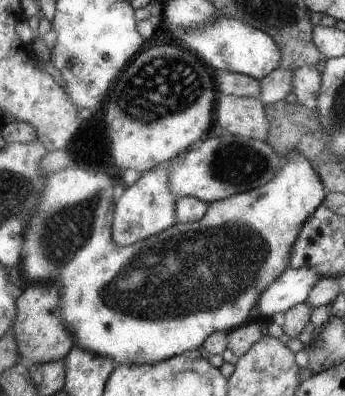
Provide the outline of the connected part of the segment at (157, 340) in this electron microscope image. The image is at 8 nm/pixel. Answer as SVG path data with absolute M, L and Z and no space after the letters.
M299 152L283 155L286 157L286 164L278 169L274 179L269 183L242 194L235 194L214 201L206 211L206 215L199 221L173 224L165 231L148 237L146 240L135 242L130 246L119 246L113 238L114 217L111 189L115 185L115 179L111 175L95 173L95 171L81 171L81 168L77 168L77 171L75 171L75 168L67 168L47 173L44 195L30 219L31 241L27 241L27 253L23 253L23 257L27 257L27 261L21 265L23 275L29 283L23 283L23 285L52 284L53 282L59 284L62 287L60 312L64 322L72 331L76 344L100 356L113 358L119 364L154 364L180 353L199 349L212 333L229 332L253 320L262 293L290 267L290 254L298 241L300 232L306 221L314 215L314 212L325 199L326 188L323 185L322 178L319 177L317 170L310 164L310 161Z

